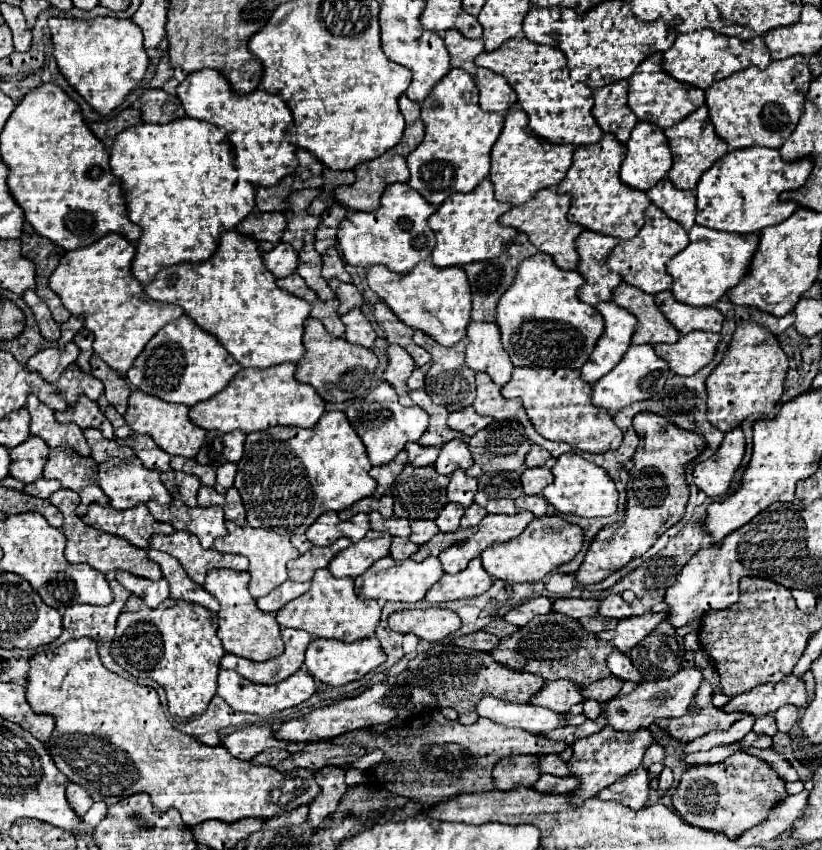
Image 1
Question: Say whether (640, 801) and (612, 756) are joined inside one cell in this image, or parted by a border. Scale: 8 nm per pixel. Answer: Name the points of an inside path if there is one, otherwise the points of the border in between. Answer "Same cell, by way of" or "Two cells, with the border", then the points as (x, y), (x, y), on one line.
Two cells, with the border (597, 795), (598, 792), (601, 792), (604, 788), (610, 786), (611, 783), (617, 781), (618, 778), (625, 776), (628, 772), (633, 772), (641, 765)

